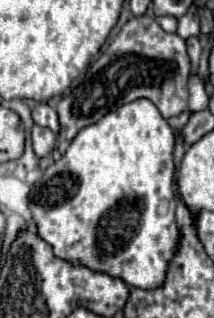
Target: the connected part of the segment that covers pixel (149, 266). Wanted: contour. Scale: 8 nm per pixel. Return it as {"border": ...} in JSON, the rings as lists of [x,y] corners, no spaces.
{"border":[[[137,98],[107,112],[95,124],[79,130],[67,152],[49,166],[31,192],[31,214],[37,234],[47,240],[59,258],[85,264],[91,270],[107,272],[133,288],[153,290],[165,282],[169,260],[179,246],[173,194],[173,150],[175,132],[147,98]]]}

